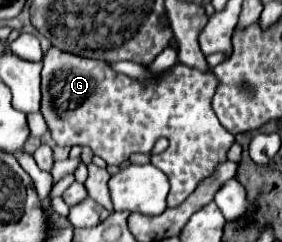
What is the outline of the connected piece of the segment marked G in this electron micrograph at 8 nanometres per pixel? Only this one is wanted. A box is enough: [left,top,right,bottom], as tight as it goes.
[41,46,235,206]

